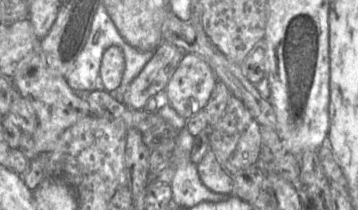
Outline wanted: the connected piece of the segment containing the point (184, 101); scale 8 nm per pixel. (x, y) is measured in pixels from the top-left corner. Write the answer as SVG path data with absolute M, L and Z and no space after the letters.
M185 54L163 91L165 100L187 120L205 107L217 81L206 61Z

